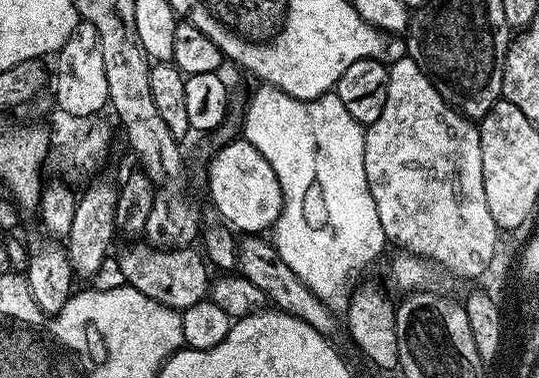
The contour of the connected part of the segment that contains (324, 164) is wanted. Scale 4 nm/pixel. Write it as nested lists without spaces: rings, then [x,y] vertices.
[[[262,84],[257,88],[259,90],[246,106],[246,115],[240,118],[240,130],[245,141],[251,142],[256,152],[272,164],[272,172],[276,172],[280,180],[282,211],[272,227],[273,246],[284,263],[328,309],[345,311],[352,292],[350,277],[369,262],[376,261],[382,249],[388,246],[384,228],[380,228],[376,200],[372,200],[368,176],[364,172],[365,129],[348,116],[348,108],[340,104],[337,93],[322,94],[312,100],[296,100],[273,86]]]

